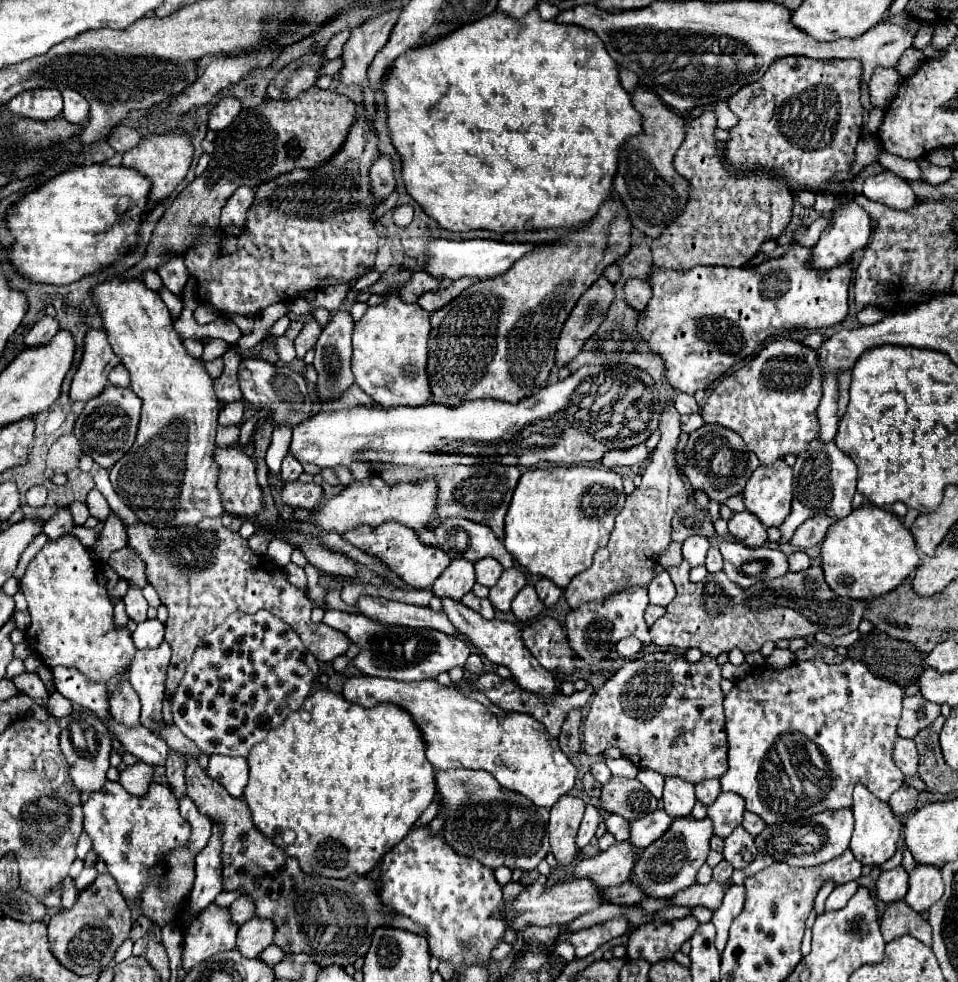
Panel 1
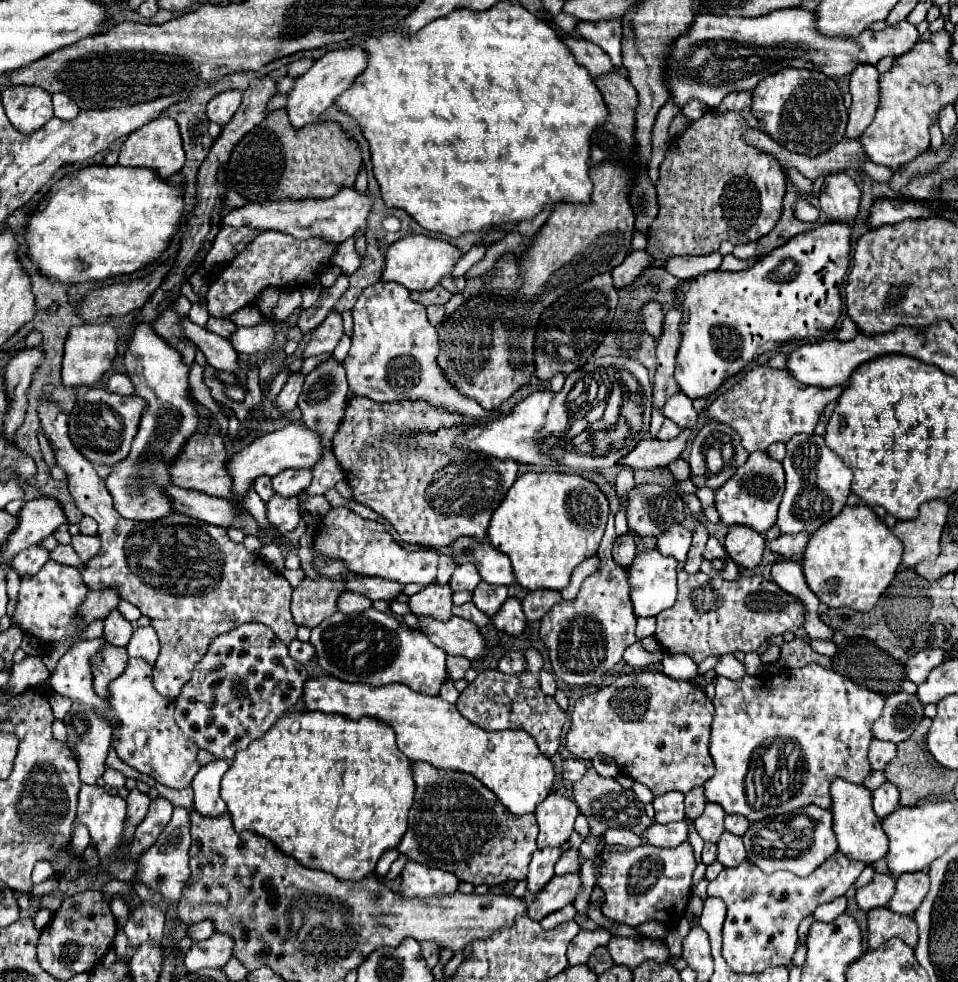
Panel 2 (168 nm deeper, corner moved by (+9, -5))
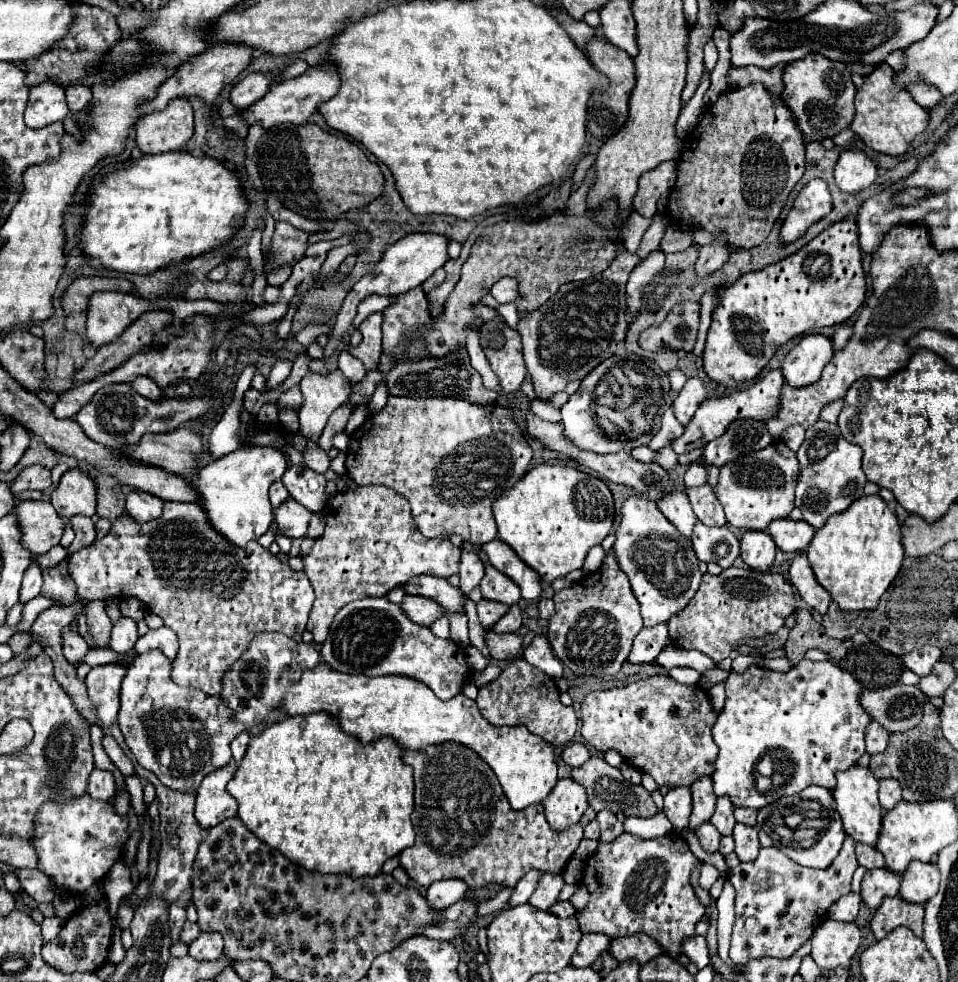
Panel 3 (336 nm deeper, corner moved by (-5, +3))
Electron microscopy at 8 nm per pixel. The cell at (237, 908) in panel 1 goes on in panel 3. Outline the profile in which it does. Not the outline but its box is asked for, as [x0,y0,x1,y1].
[180,922,200,944]

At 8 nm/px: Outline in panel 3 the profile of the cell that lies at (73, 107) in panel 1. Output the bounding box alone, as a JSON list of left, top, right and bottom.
[66,84,92,112]

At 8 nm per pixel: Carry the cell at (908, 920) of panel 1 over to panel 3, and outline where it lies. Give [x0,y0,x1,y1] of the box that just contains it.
[870,896,924,940]

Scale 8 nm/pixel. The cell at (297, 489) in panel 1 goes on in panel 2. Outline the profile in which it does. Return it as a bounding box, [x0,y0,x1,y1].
[266,494,300,534]

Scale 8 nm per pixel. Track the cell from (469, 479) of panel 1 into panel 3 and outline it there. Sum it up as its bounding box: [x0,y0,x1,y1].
[346,396,532,544]

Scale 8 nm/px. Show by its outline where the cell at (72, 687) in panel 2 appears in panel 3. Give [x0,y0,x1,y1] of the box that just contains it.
[62,628,88,666]

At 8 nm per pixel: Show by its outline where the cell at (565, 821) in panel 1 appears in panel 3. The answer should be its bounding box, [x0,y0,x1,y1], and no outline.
[542,780,588,830]

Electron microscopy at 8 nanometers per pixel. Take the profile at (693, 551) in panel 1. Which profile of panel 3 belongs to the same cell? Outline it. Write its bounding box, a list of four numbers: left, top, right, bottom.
[656,490,698,538]

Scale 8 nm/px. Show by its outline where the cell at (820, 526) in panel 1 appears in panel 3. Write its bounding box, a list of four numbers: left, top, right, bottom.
[768,518,814,552]

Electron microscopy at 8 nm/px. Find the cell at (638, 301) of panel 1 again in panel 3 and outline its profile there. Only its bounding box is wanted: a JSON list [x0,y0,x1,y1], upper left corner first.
[640,302,700,352]

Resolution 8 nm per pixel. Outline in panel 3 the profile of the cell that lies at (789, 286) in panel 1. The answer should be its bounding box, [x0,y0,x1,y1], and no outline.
[704,218,866,388]

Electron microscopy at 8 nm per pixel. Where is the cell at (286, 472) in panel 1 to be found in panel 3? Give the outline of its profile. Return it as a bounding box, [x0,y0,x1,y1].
[282,466,326,512]

